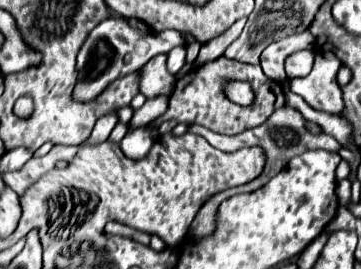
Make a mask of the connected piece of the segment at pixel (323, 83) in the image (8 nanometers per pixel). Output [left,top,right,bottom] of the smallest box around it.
[291,51,343,113]

